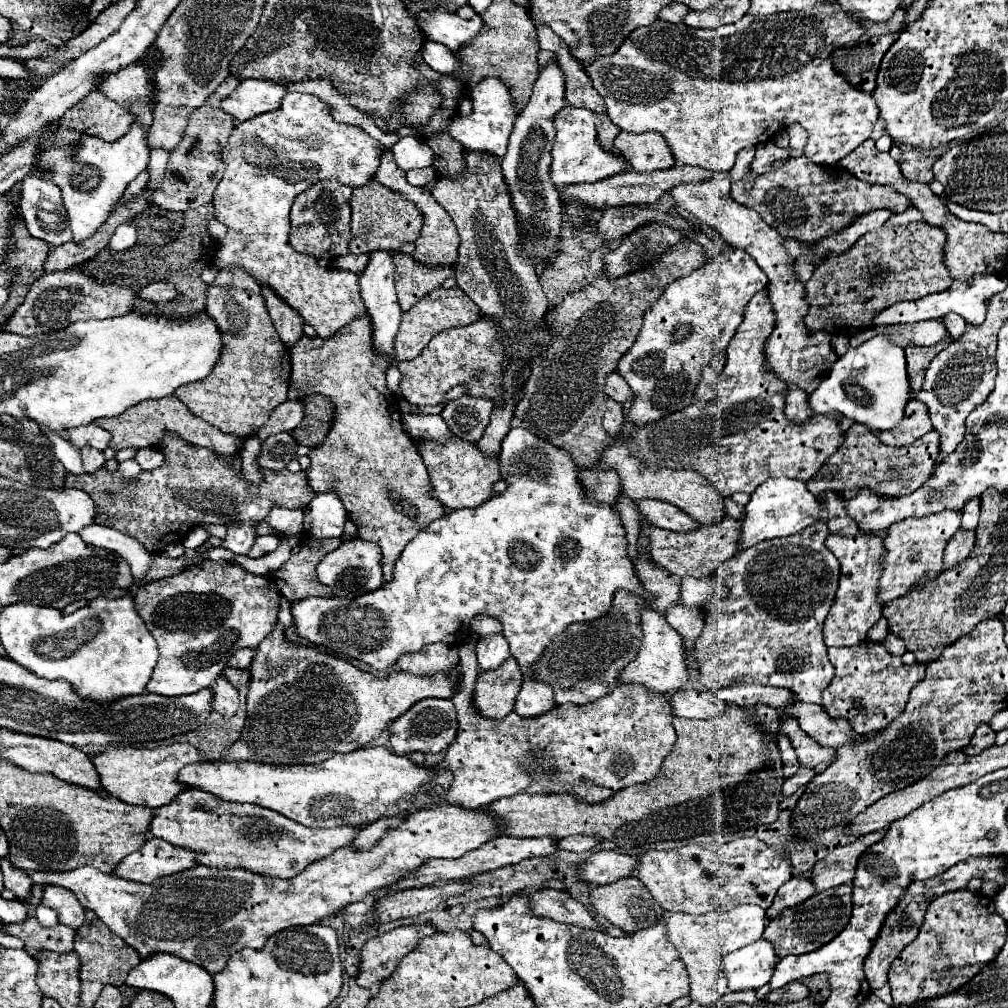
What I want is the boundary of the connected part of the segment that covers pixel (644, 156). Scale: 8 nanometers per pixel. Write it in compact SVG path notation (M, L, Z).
M621 131L615 139L615 149L631 161L631 167L635 171L649 173L675 165L673 151L669 151L669 145L655 131L647 131L641 135Z

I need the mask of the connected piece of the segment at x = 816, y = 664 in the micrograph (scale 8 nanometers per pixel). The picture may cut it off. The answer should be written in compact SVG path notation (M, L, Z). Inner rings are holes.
M823 521L795 533L793 537L769 539L747 551L737 553L733 559L719 565L715 575L729 585L729 599L717 599L705 611L705 629L695 641L695 649L701 661L699 681L719 691L737 683L777 685L777 677L785 677L785 689L793 691L799 701L813 701L821 705L821 691L831 683L835 669L827 659L827 647L823 643L823 621L833 605L837 593L837 579L841 575L837 557L825 547L829 531Z

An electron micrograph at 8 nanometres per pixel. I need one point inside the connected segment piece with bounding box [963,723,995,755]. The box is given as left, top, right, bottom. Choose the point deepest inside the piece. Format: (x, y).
(985, 737)

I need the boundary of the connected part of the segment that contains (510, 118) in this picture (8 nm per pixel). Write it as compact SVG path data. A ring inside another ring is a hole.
M485 77L477 85L469 89L469 99L473 103L473 113L463 117L455 115L449 127L450 135L459 141L465 149L473 151L485 151L495 157L505 157L505 147L509 143L509 135L513 131L513 123L517 119L517 109L513 103L513 95L505 85L495 77Z

